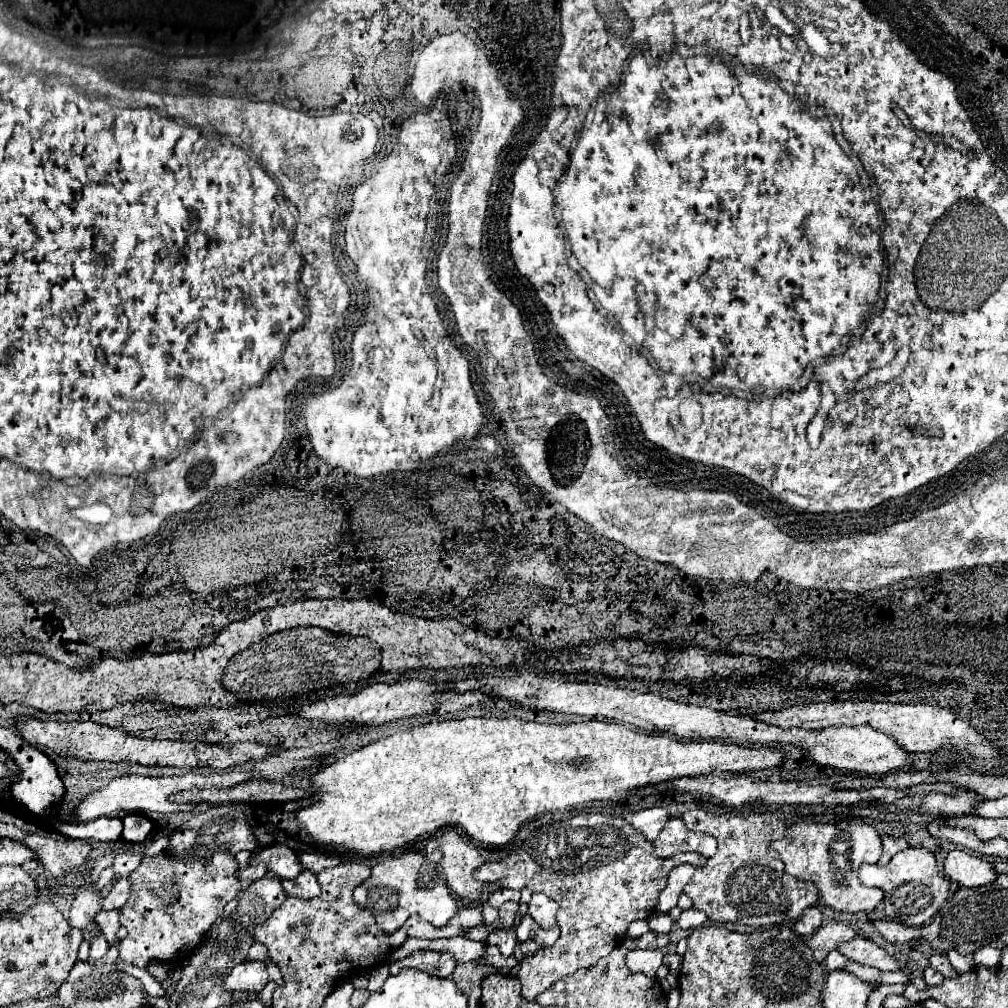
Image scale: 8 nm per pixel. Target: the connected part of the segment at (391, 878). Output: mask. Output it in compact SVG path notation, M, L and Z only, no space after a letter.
M410 851L390 857L372 867L372 875L354 889L354 901L374 915L378 929L386 935L400 929L410 915L420 915L424 921L440 929L458 911L458 901L450 895L440 859L440 851L432 851L430 855Z

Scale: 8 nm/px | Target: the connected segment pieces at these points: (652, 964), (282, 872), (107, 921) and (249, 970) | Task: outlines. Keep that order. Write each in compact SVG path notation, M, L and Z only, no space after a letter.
M636 949L636 951L630 951L626 955L626 967L634 973L644 973L646 977L656 977L656 971L660 969L662 965L662 951L642 951L642 949Z
M280 843L264 847L256 855L252 855L250 865L258 865L258 863L266 863L268 871L282 879L294 879L304 869L302 863L298 863L296 851Z
M102 909L102 911L96 913L94 921L96 921L96 925L100 927L100 931L104 933L106 941L108 941L110 945L116 945L116 943L118 943L116 933L118 933L118 927L120 927L120 909L112 909L112 911L104 911L104 909Z
M246 961L230 971L230 975L226 977L226 989L260 993L268 981L270 975L266 971L264 961Z

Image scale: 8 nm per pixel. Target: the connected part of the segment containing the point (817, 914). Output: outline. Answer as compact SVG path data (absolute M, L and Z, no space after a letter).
M808 907L802 917L794 923L794 931L800 935L812 935L822 925L822 911L818 907Z

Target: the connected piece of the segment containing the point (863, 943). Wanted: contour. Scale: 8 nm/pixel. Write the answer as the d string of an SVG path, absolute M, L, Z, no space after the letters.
M856 937L856 939L840 945L838 951L844 953L846 957L858 961L860 965L876 967L880 971L898 971L898 969L902 969L900 963L890 953L886 953L882 947L878 947L876 943L864 939L864 937Z

